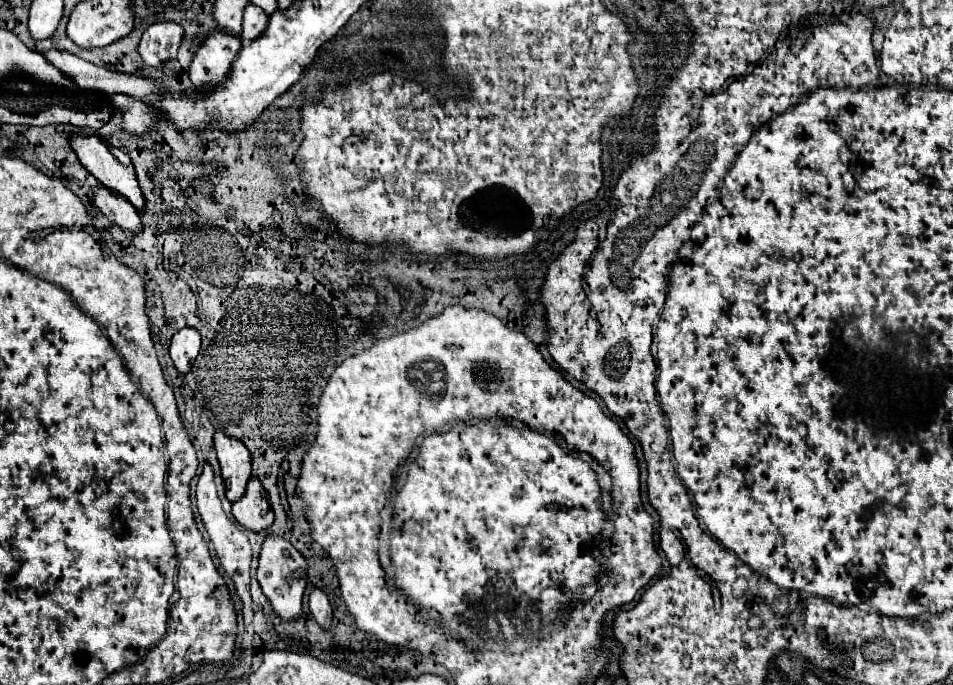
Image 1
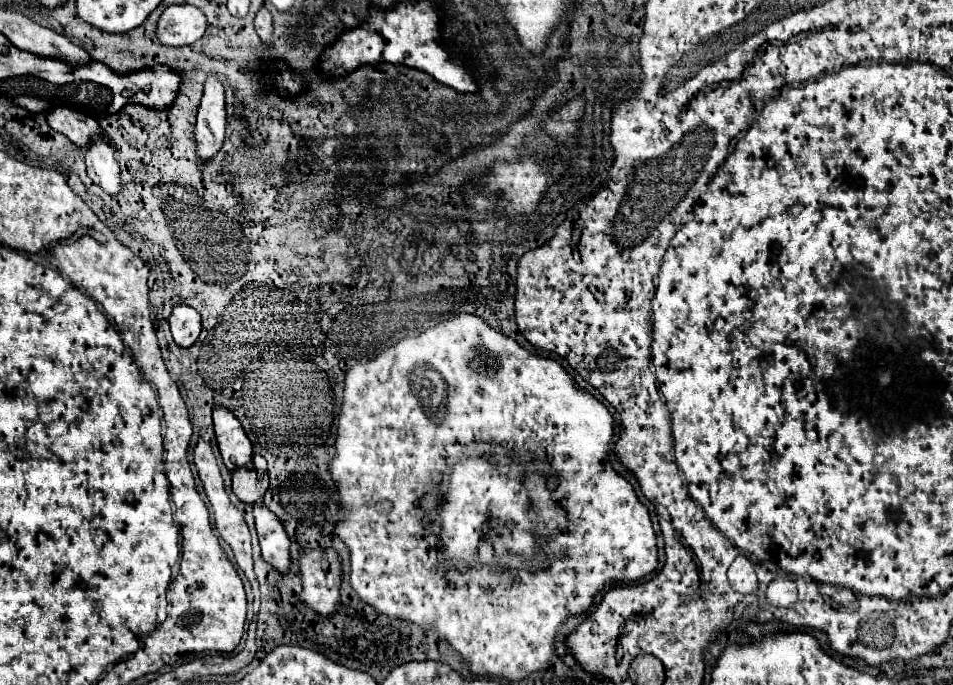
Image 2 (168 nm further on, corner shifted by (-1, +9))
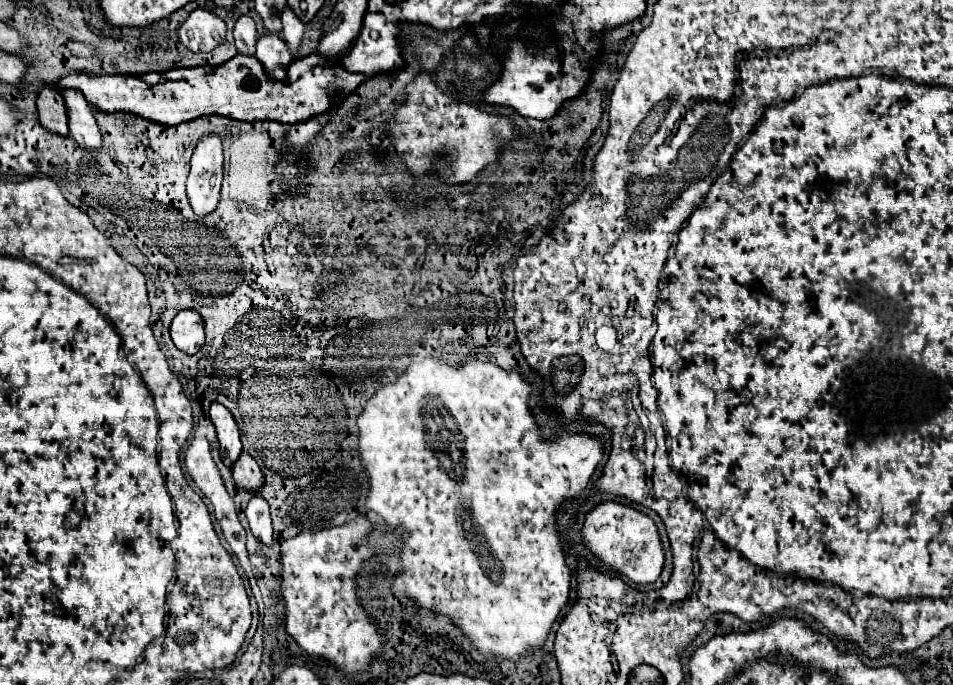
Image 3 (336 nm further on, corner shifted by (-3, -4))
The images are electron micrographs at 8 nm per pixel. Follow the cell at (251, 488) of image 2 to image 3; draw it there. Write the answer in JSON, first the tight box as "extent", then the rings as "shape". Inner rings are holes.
{"extent":[233,454,263,494],"shape":[[[241,454],[241,458],[237,460],[237,466],[233,466],[233,478],[235,484],[251,494],[259,494],[261,486],[263,486],[263,472],[259,468],[259,464],[249,456],[249,454]]]}

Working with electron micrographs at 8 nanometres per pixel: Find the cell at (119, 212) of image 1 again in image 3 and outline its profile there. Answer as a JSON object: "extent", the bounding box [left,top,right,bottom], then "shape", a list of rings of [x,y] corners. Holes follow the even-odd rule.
{"extent":[61,90,103,152],"shape":[[[61,90],[61,94],[63,94],[65,106],[67,106],[71,138],[79,144],[81,150],[87,148],[89,152],[101,152],[103,138],[101,138],[99,126],[95,122],[93,110],[89,108],[89,104],[85,104],[85,98],[81,96],[81,92]]]}

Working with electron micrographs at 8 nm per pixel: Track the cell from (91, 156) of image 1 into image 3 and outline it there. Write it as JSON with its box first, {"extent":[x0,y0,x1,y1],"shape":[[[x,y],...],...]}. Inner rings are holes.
{"extent":[37,86,69,138],"shape":[[[43,86],[37,98],[37,110],[39,110],[39,120],[43,128],[67,138],[69,136],[67,108],[63,102],[65,100],[61,92],[57,92],[53,86]]]}

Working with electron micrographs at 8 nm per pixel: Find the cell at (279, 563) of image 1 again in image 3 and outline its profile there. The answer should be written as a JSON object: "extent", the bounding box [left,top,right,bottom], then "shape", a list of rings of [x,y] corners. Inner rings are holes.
{"extent":[245,494,273,546],"shape":[[[257,494],[249,500],[245,516],[249,520],[249,528],[253,536],[263,542],[265,546],[273,544],[273,526],[271,526],[271,516],[269,516],[269,504]]]}

